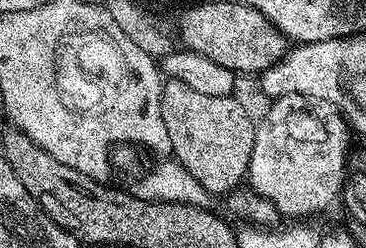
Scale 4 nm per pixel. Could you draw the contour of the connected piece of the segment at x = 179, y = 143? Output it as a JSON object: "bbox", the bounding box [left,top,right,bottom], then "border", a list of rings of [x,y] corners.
{"bbox":[160,84,257,196],"border":[[[185,84],[182,89],[174,89],[174,93],[161,93],[160,115],[163,116],[168,139],[172,142],[173,158],[201,183],[207,194],[213,196],[220,193],[229,194],[239,186],[237,184],[241,180],[242,182],[245,180],[250,168],[257,126],[247,109],[236,100],[235,96],[203,95]]]}

